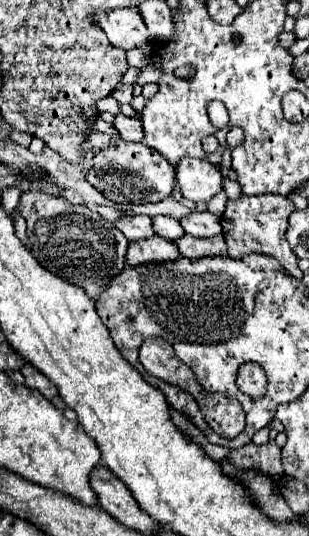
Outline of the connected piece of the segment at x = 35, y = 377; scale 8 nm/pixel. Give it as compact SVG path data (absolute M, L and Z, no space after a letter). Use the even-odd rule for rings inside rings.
M25 363L21 367L21 373L25 377L25 387L29 389L37 389L41 395L45 395L45 399L53 399L53 395L57 395L57 387L43 375L39 373L35 367L31 367L31 363Z

